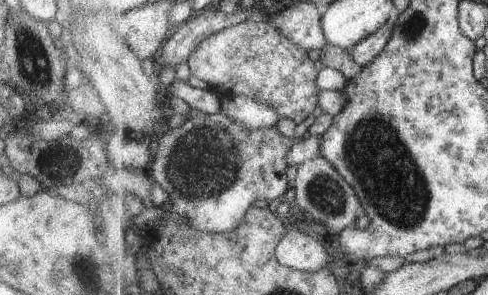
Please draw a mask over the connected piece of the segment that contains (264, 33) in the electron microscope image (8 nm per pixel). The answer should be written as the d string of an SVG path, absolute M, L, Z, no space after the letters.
M265 17L260 22L246 21L211 34L191 54L189 64L191 72L206 82L208 90L216 92L220 98L224 95L243 95L256 99L274 107L280 118L288 118L297 125L304 122L318 108L319 93L322 92L319 85L320 70L314 66L314 59L308 56L308 51L288 38L280 27Z

